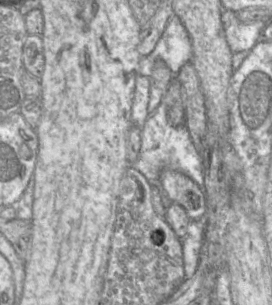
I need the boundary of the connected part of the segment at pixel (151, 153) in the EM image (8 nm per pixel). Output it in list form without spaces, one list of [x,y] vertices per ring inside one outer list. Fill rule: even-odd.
[[[161,101],[156,111],[151,114],[140,129],[141,148],[137,160],[130,164],[148,180],[151,185],[159,184],[159,176],[162,170],[170,169],[178,171],[191,178],[200,188],[204,188],[203,158],[197,151],[185,125],[173,126],[167,117],[167,106]]]

